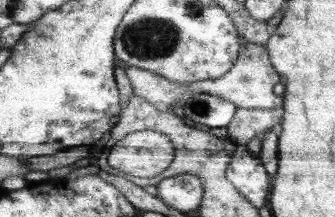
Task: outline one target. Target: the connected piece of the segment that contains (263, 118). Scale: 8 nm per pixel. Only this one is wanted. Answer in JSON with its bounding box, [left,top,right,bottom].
[228,109,284,145]

